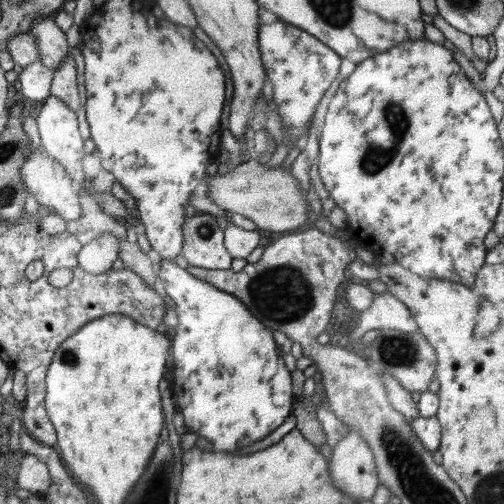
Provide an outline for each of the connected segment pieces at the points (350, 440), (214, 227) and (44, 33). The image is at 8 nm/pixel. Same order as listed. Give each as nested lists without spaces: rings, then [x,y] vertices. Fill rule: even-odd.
[[[350,430],[332,449],[328,459],[332,484],[357,501],[372,500],[379,480],[376,461],[358,431]]]
[[[217,215],[186,216],[182,234],[181,256],[188,261],[188,265],[210,270],[231,269],[233,256],[224,246],[224,234],[218,226]]]
[[[42,18],[34,22],[34,26],[28,30],[36,39],[36,47],[40,51],[41,64],[48,67],[52,72],[67,60],[70,55],[70,46],[66,39],[66,33],[56,26],[54,20]]]

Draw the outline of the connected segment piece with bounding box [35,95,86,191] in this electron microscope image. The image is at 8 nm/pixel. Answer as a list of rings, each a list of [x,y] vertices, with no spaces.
[[[48,96],[43,102],[43,107],[35,118],[41,136],[41,146],[46,150],[50,158],[58,161],[62,168],[70,175],[72,182],[77,187],[82,188],[84,182],[84,169],[82,168],[82,158],[85,156],[84,139],[78,131],[77,114],[70,110],[58,96]]]

